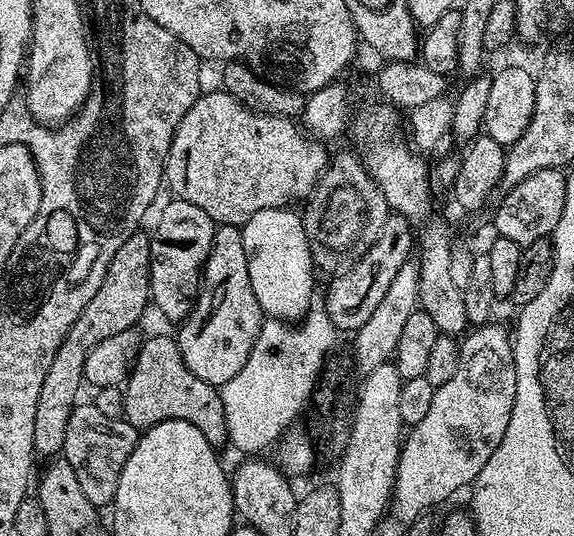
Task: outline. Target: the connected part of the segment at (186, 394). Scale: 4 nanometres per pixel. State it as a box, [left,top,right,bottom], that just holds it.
[123,335,229,449]

